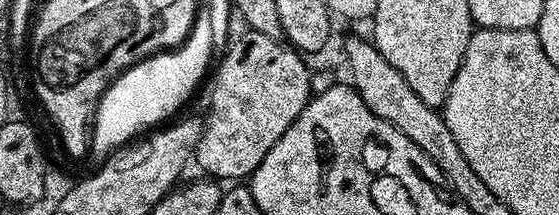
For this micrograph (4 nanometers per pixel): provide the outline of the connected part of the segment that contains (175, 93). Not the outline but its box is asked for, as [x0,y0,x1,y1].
[90,41,206,154]

